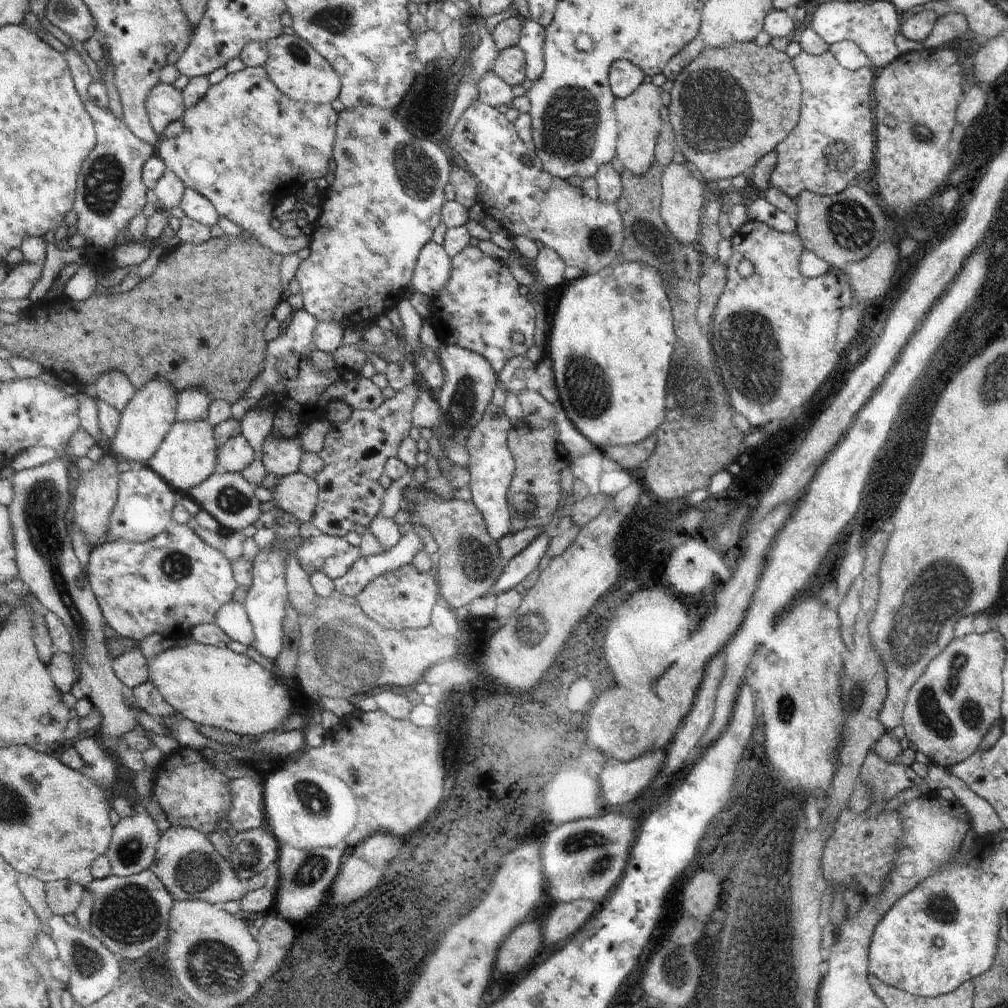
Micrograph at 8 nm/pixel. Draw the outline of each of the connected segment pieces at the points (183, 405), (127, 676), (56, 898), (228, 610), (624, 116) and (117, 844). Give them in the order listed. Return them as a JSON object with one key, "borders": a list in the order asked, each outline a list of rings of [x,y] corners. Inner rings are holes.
{"borders":[[[[197,386],[187,388],[180,391],[178,398],[177,417],[179,422],[208,418],[213,398],[207,394],[205,388],[197,388]]],[[[135,643],[119,658],[114,659],[115,674],[125,682],[129,688],[141,686],[150,681],[148,660],[141,653]]],[[[73,880],[51,881],[45,885],[45,902],[54,914],[67,916],[79,910],[89,890]]],[[[233,599],[217,613],[215,622],[232,640],[253,646],[255,630],[244,604]]],[[[643,83],[631,96],[627,98],[616,98],[615,108],[617,120],[620,126],[620,139],[618,142],[618,155],[616,156],[623,167],[637,176],[643,176],[651,170],[656,161],[657,143],[663,128],[661,109],[668,108],[661,100],[663,90],[655,84]]],[[[141,803],[134,805],[135,814],[129,818],[120,819],[114,826],[113,842],[111,848],[105,852],[112,866],[112,874],[128,877],[139,874],[150,868],[155,862],[158,844],[162,835],[159,826],[155,824],[155,820],[149,816],[147,808]]]]}

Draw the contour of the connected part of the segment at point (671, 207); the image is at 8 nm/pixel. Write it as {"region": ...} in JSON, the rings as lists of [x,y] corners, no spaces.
{"region":[[[673,162],[665,166],[662,178],[662,217],[671,230],[671,234],[685,246],[696,245],[699,238],[699,221],[704,206],[703,186],[689,171],[686,164]]]}

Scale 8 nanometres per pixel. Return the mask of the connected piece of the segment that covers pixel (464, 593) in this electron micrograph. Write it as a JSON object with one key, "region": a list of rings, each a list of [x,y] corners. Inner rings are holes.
{"region":[[[414,483],[405,490],[402,502],[404,510],[416,513],[418,520],[429,528],[437,541],[437,580],[441,586],[441,597],[445,598],[452,608],[467,606],[475,598],[497,592],[495,584],[506,571],[505,560],[501,556],[498,541],[491,536],[484,516],[472,500],[439,498],[431,492],[419,492],[419,486]]]}

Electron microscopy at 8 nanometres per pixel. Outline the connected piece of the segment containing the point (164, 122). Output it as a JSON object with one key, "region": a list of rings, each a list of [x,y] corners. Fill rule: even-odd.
{"region":[[[161,83],[151,90],[146,102],[153,130],[164,137],[167,126],[172,122],[182,120],[186,112],[183,104],[182,90],[177,90],[170,84]]]}

